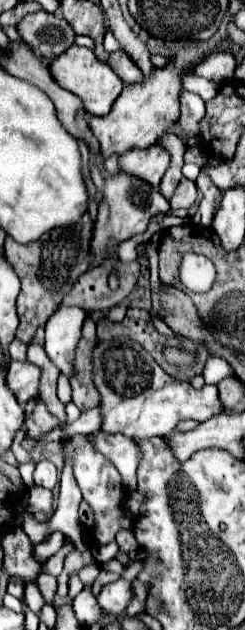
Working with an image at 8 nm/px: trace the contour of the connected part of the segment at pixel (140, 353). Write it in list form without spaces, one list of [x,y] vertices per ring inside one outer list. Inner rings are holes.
[[[126,336],[96,346],[94,382],[102,396],[102,430],[122,432],[128,438],[170,436],[176,424],[182,420],[206,422],[224,412],[216,386],[204,384],[200,390],[196,390],[190,382],[180,382],[168,376],[144,348],[136,346],[136,342]]]

